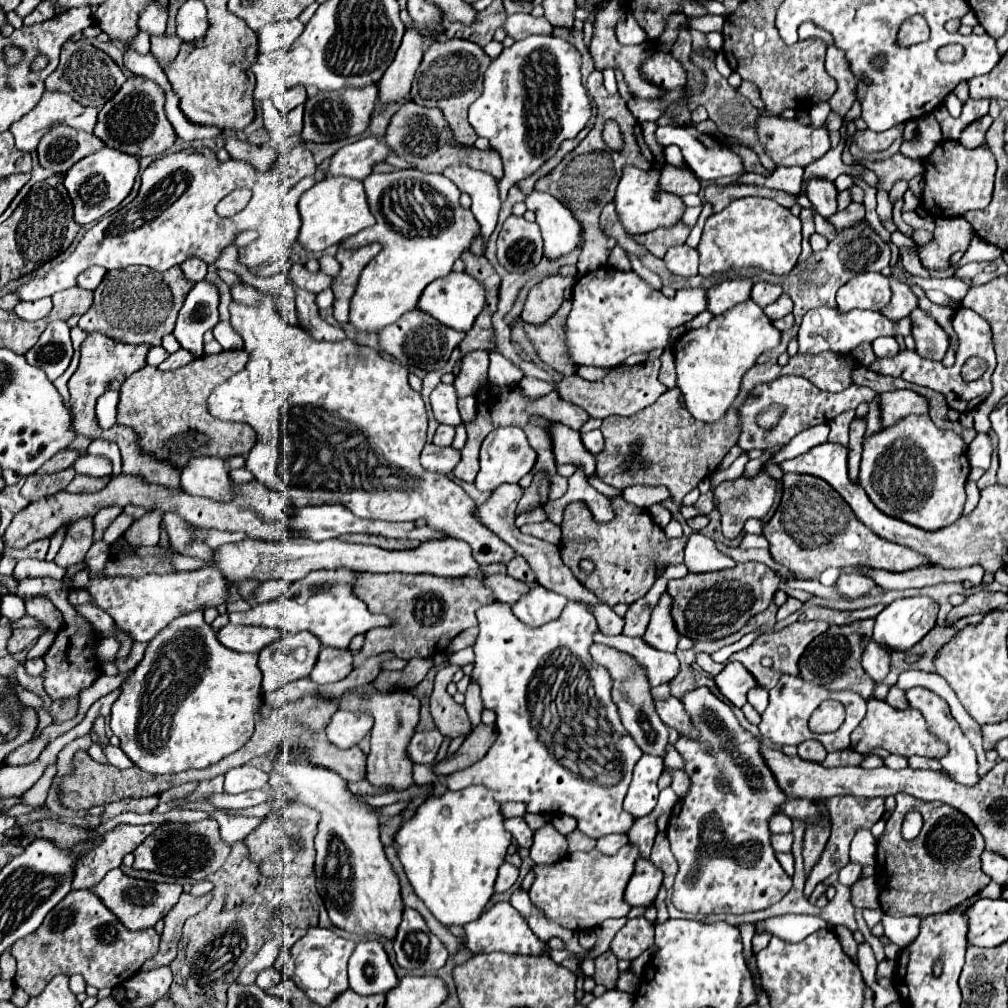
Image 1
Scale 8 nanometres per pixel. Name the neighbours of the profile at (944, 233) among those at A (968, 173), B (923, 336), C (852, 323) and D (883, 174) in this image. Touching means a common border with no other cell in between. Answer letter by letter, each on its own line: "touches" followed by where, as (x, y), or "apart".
A: touches (948, 218)
B: apart
C: apart
D: apart

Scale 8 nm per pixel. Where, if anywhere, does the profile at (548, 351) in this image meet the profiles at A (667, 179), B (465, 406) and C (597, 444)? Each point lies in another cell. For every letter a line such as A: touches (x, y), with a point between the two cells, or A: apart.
A: apart
B: apart
C: apart

